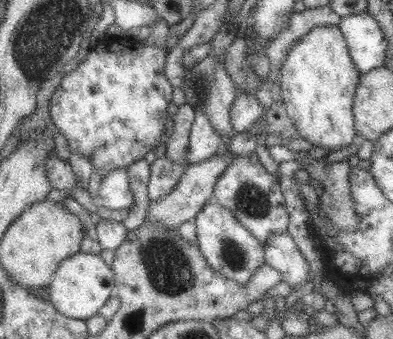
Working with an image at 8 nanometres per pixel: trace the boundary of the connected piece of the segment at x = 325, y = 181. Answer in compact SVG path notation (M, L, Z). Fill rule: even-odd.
M306 152L295 155L295 162L301 165L309 176L316 179L322 187L319 197L321 211L330 219L332 226L338 230L354 230L358 217L353 211L353 202L349 195L349 164L325 163L325 161L312 159Z

